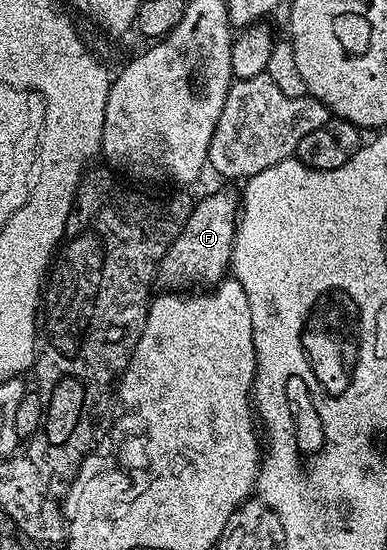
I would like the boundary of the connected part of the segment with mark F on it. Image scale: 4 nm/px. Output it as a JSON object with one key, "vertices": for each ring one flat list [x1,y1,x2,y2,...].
{"vertices":[[210,193,203,201,199,200,188,215,180,235,168,247,162,262,158,264,157,280,166,287,210,287,223,280,231,268,230,256,234,246,234,236,238,230,240,197,235,193]]}

